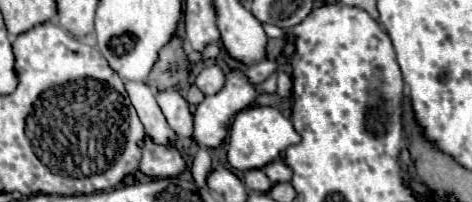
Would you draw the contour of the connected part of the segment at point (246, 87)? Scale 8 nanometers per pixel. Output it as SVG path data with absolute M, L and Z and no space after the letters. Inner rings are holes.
M233 70L227 74L225 88L215 96L205 96L193 114L193 136L201 146L217 148L229 132L231 118L253 104L257 98L255 86L247 78Z

